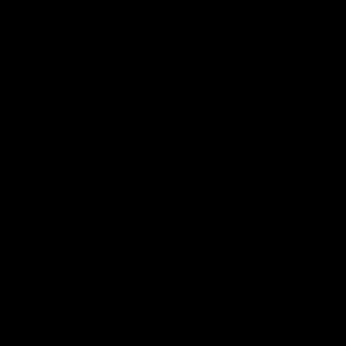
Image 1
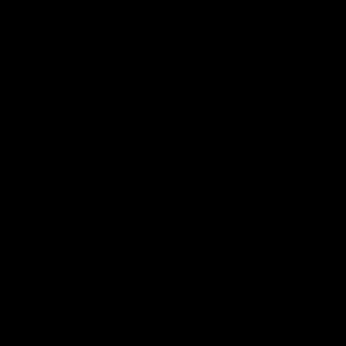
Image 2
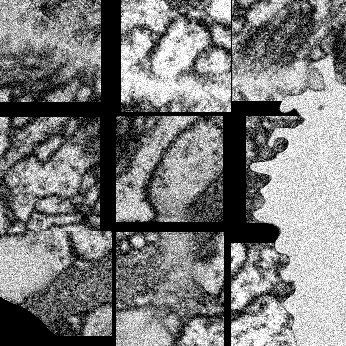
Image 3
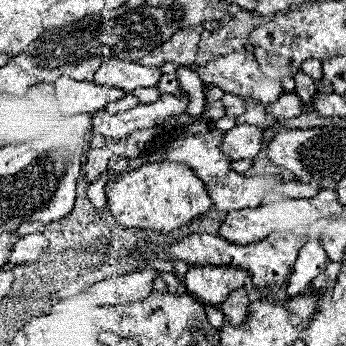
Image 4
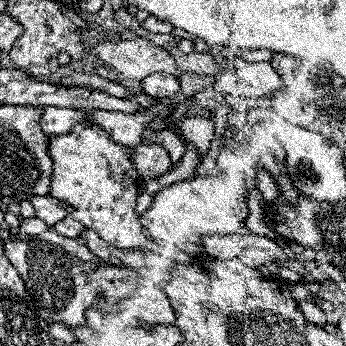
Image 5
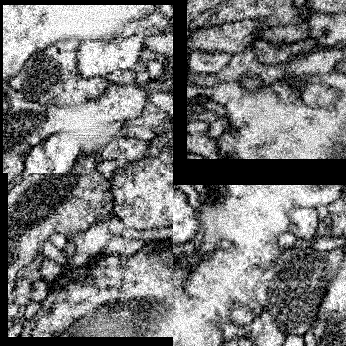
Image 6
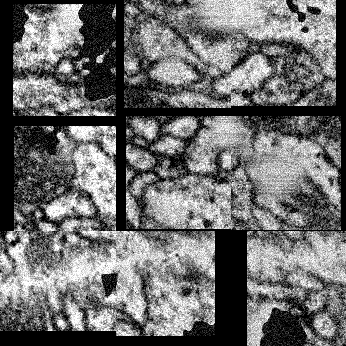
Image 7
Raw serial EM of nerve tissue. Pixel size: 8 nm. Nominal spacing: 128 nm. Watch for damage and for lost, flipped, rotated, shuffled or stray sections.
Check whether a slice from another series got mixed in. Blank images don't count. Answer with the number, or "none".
none

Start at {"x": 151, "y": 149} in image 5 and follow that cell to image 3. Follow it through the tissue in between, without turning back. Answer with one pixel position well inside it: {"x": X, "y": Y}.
{"x": 93, "y": 236}

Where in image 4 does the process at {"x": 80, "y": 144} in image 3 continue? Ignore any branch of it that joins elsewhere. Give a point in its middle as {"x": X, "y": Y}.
{"x": 236, "y": 74}

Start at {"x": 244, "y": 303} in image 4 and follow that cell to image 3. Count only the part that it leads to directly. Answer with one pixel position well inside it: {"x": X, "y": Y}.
{"x": 267, "y": 269}

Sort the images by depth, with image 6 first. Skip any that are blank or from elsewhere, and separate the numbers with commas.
6, 5, 7, 4, 3

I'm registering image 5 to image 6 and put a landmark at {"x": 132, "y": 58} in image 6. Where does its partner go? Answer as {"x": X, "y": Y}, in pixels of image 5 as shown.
{"x": 220, "y": 68}

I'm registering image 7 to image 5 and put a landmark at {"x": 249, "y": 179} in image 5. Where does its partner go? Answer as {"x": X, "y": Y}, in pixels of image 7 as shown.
{"x": 232, "y": 189}

